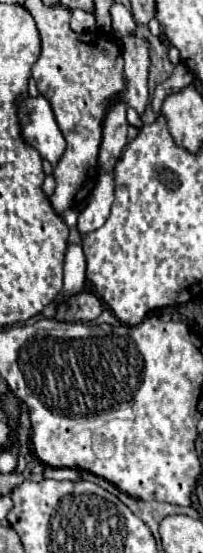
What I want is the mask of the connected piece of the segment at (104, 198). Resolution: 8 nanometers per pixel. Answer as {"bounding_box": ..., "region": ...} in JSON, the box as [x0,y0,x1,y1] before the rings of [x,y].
{"bounding_box":[76,173,114,237],"region":[[[102,173],[92,189],[88,207],[84,207],[84,211],[78,215],[76,227],[80,237],[100,229],[106,223],[112,201],[114,201],[114,177],[110,173]]]}

